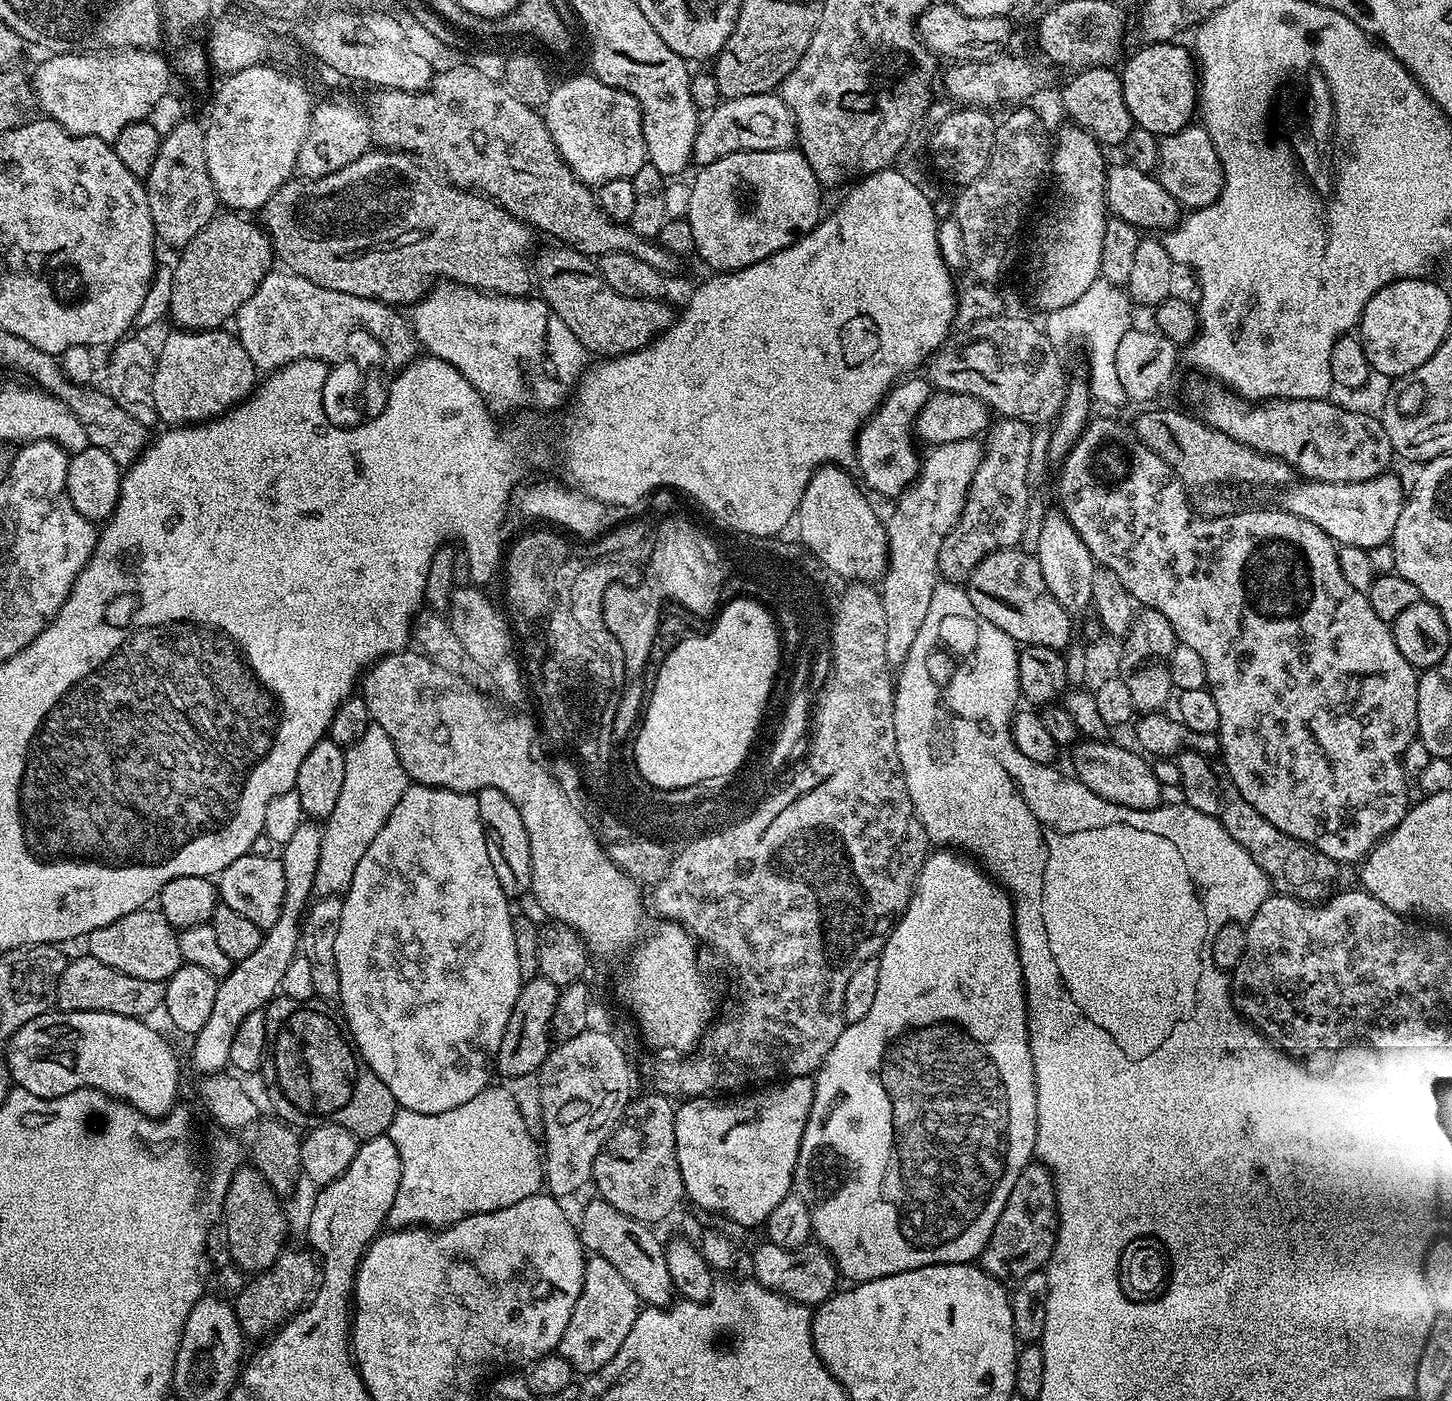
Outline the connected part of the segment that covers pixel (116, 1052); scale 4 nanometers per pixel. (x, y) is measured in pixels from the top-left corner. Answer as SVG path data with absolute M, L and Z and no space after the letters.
M53 1010L26 1022L6 1042L5 1062L13 1083L43 1100L61 1097L80 1088L98 1089L128 1103L153 1118L162 1118L175 1107L178 1092L178 1062L167 1040L139 1017L104 1011L62 1012Z

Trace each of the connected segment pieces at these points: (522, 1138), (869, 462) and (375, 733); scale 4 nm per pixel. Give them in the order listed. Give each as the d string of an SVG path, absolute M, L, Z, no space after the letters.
M486 1087L482 1090L482 1094L470 1098L470 1102L466 1102L463 1106L454 1106L454 1110L446 1110L442 1114L418 1114L409 1108L400 1108L386 1134L394 1142L394 1146L398 1146L398 1154L402 1162L402 1178L398 1182L398 1194L394 1194L394 1206L390 1206L386 1221L389 1229L431 1226L439 1230L454 1225L460 1220L475 1218L480 1212L502 1212L515 1204L523 1204L526 1198L537 1195L545 1187L544 1157L541 1145L537 1137L536 1140L532 1137L532 1132L528 1129L528 1124L524 1121L524 1116L520 1113L515 1098L504 1088Z
M912 374L893 384L876 412L864 423L856 437L855 463L860 463L859 479L880 496L899 497L920 475L921 453L916 453L917 437L914 435L916 416L926 406L933 394L933 387L920 374Z
M369 723L366 734L344 749L344 757L346 775L342 778L342 791L334 810L323 821L320 834L322 854L318 854L318 870L312 887L317 897L340 896L347 892L354 870L358 870L358 862L362 862L362 854L366 854L366 846L378 838L378 830L386 826L390 810L398 806L398 798L402 798L410 783L390 734L377 724Z

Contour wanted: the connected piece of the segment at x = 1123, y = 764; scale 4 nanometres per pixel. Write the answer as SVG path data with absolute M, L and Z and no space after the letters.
M1084 738L1071 745L1071 771L1076 779L1082 782L1082 786L1086 786L1086 790L1094 790L1098 798L1106 798L1106 802L1114 802L1130 810L1159 808L1162 803L1162 789L1158 778L1154 778L1151 763L1139 751L1131 752L1120 744L1112 743L1108 740Z

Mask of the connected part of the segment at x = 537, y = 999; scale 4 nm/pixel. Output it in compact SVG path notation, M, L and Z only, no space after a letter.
M536 975L532 980L523 981L520 985L518 1002L514 1002L514 1010L510 1010L510 1022L506 1022L506 1034L502 1034L502 1046L498 1046L498 1054L494 1061L497 1073L504 1076L528 1076L539 1073L548 1057L552 1035L552 1019L554 1006L558 1006L560 989L550 978Z

